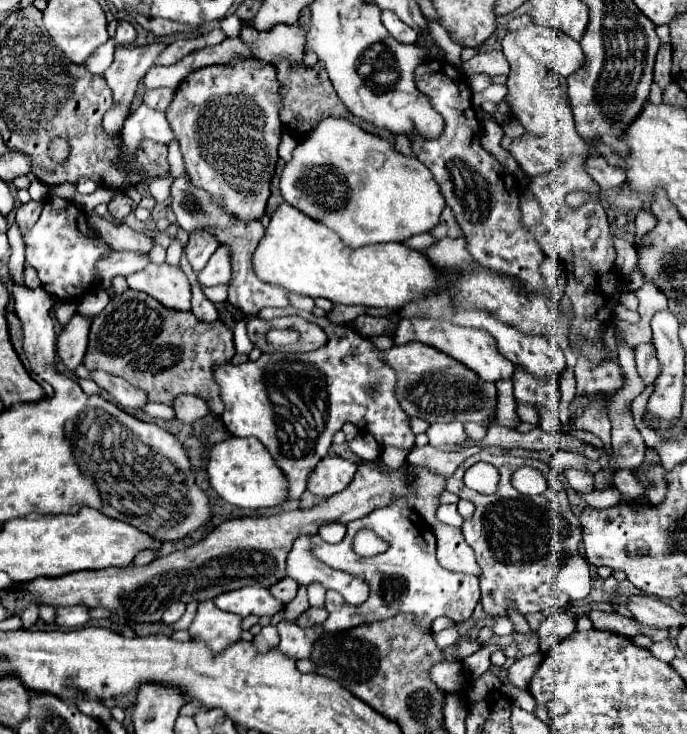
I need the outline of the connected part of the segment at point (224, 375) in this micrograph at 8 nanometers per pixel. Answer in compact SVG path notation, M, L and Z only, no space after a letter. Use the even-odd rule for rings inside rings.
M265 308L259 312L259 318L273 318L273 316L303 316L311 322L321 324L321 328L327 332L327 344L313 352L275 352L275 354L263 354L257 362L245 362L245 364L225 364L215 370L215 378L221 386L227 384L231 388L239 390L221 390L221 400L225 404L223 422L227 430L233 436L255 436L273 456L275 464L287 478L287 498L299 500L299 496L305 492L305 478L309 470L327 454L333 434L341 430L345 422L353 422L357 428L365 428L379 446L395 446L395 448L413 448L415 446L415 434L409 426L409 416L403 412L403 408L397 402L395 386L397 386L397 374L395 370L385 364L379 358L381 350L373 344L369 338L359 338L347 328L345 324L333 324L327 318L315 318L313 314L303 314L293 308L277 310L277 308ZM379 384L377 396L367 396L367 386Z

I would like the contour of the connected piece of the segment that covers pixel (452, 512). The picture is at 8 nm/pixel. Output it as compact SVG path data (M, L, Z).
M443 504L437 508L437 518L443 522L443 524L449 524L449 526L455 526L459 528L463 518L461 518L459 512L457 512L457 504Z

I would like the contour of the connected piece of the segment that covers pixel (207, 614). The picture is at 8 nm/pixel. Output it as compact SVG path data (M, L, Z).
M213 602L199 604L197 616L193 624L189 626L191 638L203 638L209 642L209 648L213 652L223 650L223 646L229 646L229 642L237 642L241 638L241 620L237 614L217 610Z

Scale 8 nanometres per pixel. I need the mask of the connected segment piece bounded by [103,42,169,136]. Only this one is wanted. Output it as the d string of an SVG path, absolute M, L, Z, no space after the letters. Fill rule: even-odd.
M153 42L153 44L145 44L145 46L133 46L133 48L121 46L121 48L115 50L115 60L109 66L109 70L103 74L105 80L107 80L107 84L113 90L113 96L115 96L115 106L103 118L103 126L105 126L105 132L107 134L111 134L111 136L117 136L119 134L119 130L123 128L123 122L125 122L125 118L129 114L129 106L131 106L131 100L133 100L133 94L135 94L135 88L137 88L139 80L155 64L155 60L161 56L161 52L167 46L169 44L165 44L165 42Z

